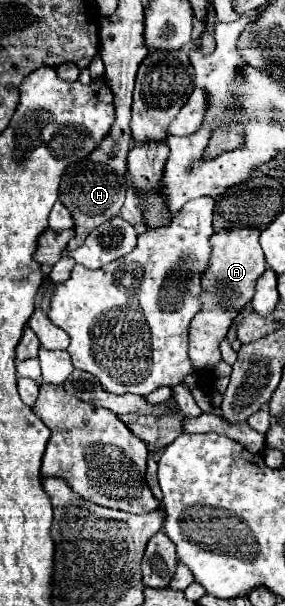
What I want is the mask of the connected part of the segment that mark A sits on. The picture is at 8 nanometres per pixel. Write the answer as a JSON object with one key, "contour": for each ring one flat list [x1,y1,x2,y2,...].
{"contour":[[231,228,215,232,209,238,211,258,207,270,201,276,201,310,195,314,189,326,189,358,195,370,211,370,217,362,221,362,219,346,225,340,227,330,237,314,245,310,255,294,257,278,265,272,265,258,259,244,259,234,261,232,257,228]]}

